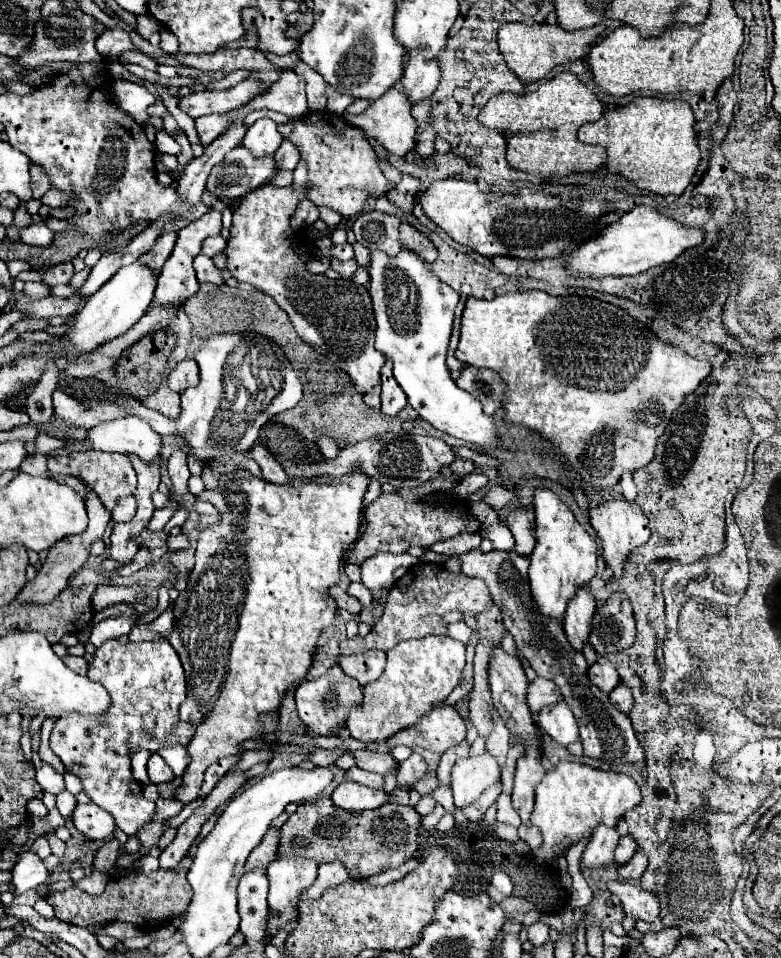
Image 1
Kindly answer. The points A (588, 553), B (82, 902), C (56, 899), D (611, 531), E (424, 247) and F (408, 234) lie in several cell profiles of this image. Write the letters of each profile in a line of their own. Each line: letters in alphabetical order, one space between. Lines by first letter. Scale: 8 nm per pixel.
A
B C
D
E F

